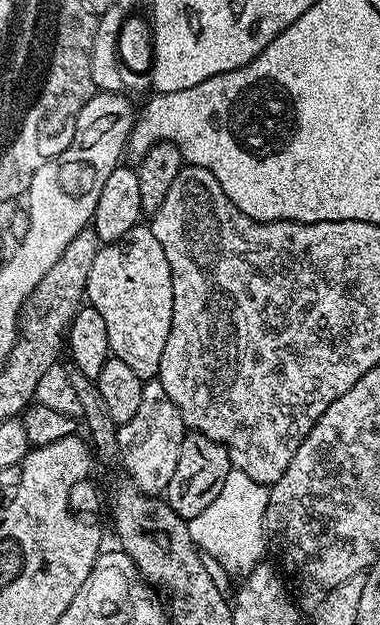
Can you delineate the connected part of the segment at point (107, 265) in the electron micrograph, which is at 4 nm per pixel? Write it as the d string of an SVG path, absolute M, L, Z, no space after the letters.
M148 224L135 226L124 241L111 241L100 246L95 261L91 263L90 275L87 276L85 297L88 304L93 305L99 315L103 315L103 323L107 323L110 354L123 359L123 363L127 363L127 367L131 367L131 371L135 371L142 382L154 380L159 371L159 362L163 359L167 335L171 335L173 280L167 255L163 255L163 247L159 244L159 239L155 239Z

